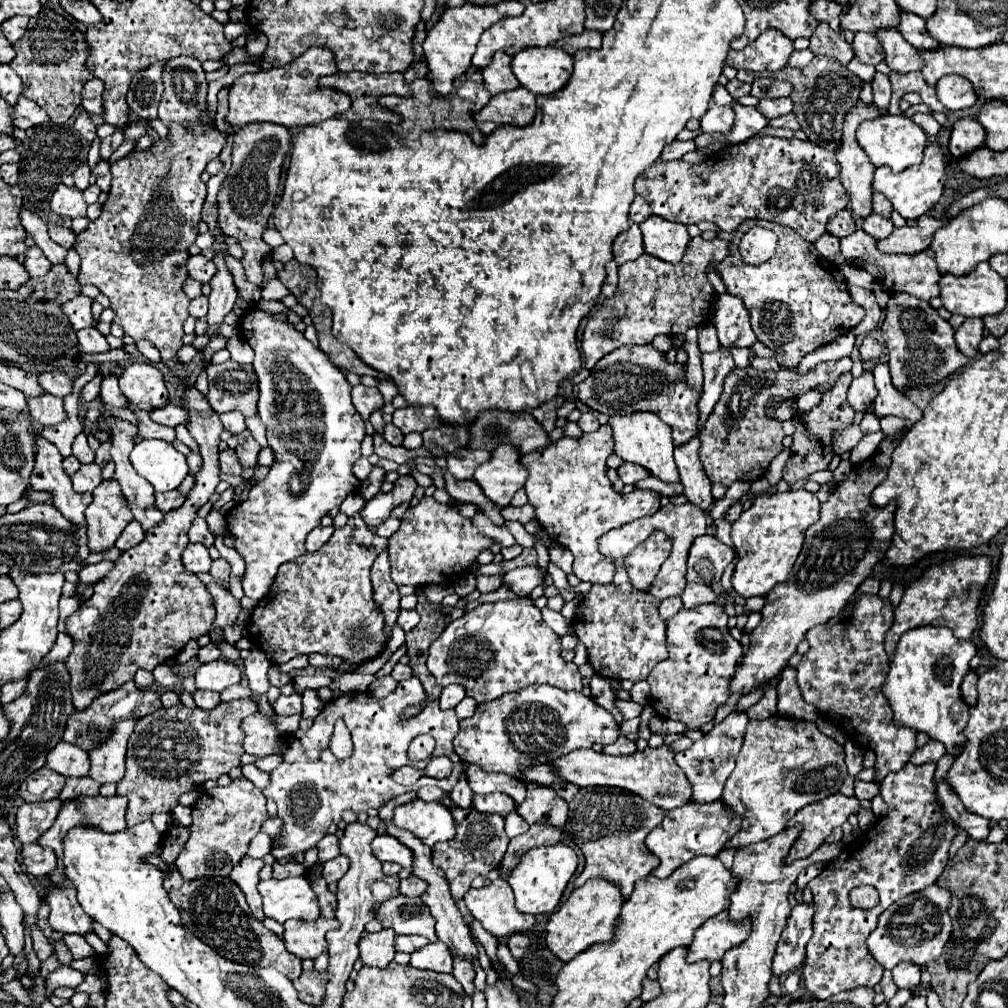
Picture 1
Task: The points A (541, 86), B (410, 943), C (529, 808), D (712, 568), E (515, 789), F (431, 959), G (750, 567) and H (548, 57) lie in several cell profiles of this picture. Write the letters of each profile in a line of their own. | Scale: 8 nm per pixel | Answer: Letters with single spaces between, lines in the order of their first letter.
A H
B
C
D
E
F
G

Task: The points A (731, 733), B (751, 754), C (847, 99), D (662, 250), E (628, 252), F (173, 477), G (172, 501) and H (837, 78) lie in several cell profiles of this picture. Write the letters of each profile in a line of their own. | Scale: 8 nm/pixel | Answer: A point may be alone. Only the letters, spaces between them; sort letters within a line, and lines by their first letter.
A
B
C H
D
E
F
G

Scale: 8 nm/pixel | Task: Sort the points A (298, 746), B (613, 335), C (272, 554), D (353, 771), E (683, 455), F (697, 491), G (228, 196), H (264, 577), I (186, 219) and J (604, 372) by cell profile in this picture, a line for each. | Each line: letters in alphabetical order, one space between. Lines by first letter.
A D
B
C H
E F
G
I
J

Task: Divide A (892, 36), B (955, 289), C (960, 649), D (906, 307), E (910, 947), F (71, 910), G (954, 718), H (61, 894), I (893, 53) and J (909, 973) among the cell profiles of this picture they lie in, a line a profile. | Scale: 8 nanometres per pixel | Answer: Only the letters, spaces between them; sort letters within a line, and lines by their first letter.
A I
B
C G
D
E
F H
J

